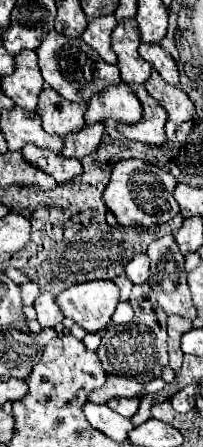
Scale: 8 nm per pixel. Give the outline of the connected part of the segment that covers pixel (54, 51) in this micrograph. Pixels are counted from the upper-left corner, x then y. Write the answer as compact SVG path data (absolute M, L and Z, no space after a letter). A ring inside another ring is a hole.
M49 32L49 36L41 42L41 46L35 52L39 56L39 68L43 80L69 102L89 102L89 96L101 92L109 84L121 84L119 68L115 64L105 62L81 38L67 38L61 36L59 32ZM87 80L91 80L91 86L87 84Z

